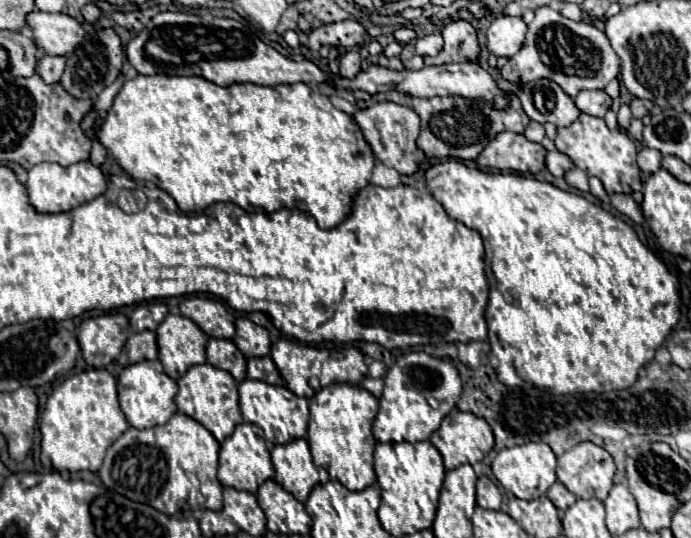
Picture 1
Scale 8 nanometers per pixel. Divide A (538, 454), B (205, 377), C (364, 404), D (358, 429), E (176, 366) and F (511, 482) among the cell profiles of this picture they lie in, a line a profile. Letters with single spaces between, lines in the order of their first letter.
A F
B
C D
E

